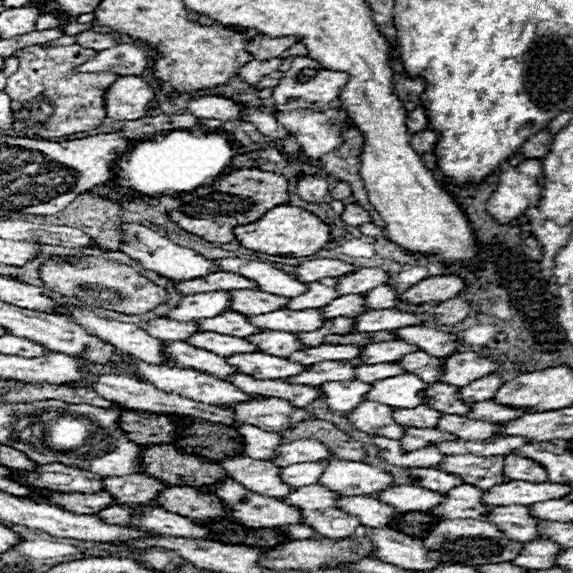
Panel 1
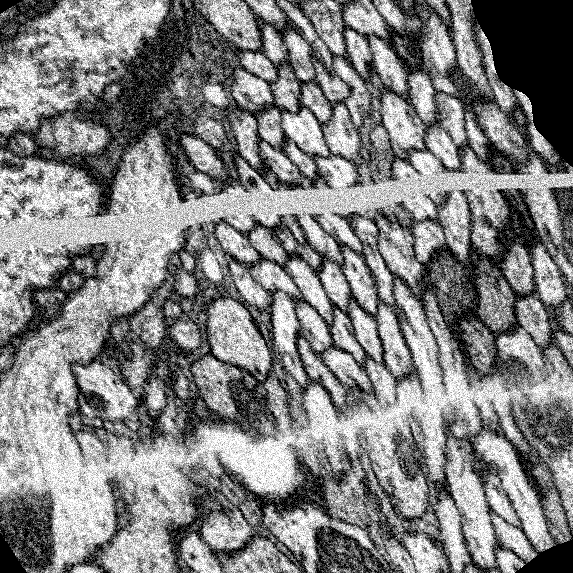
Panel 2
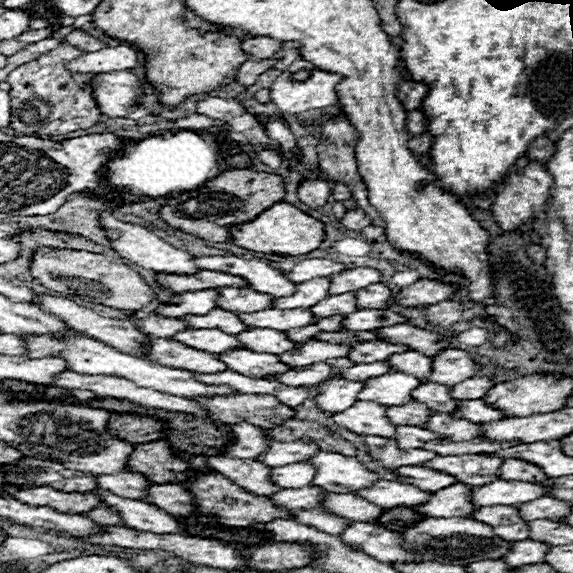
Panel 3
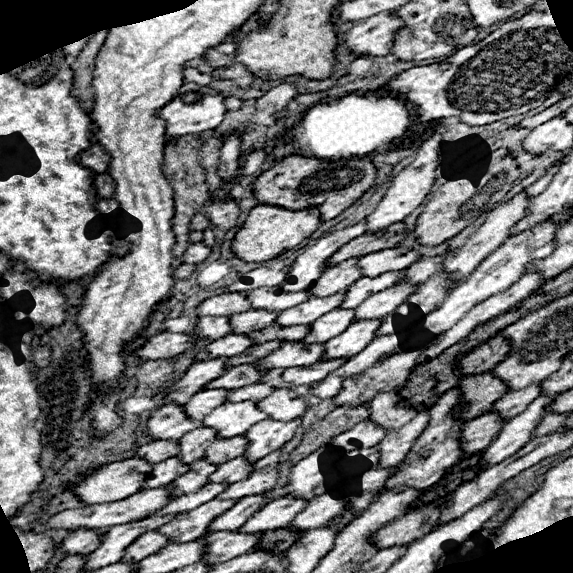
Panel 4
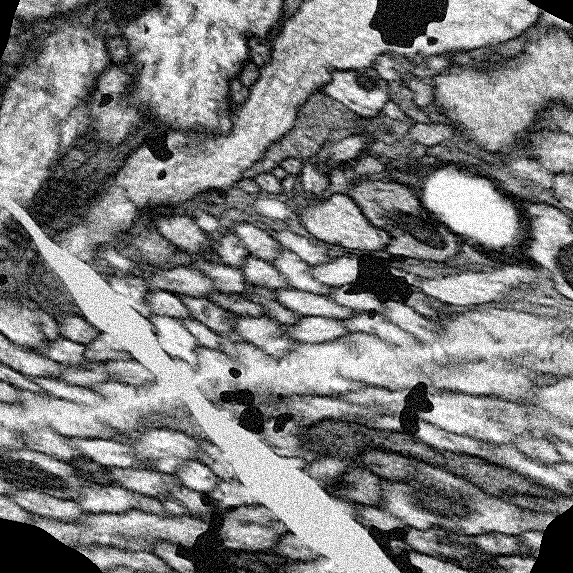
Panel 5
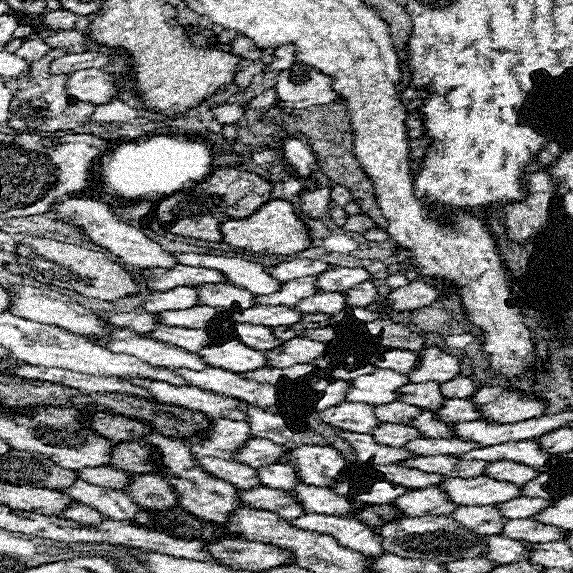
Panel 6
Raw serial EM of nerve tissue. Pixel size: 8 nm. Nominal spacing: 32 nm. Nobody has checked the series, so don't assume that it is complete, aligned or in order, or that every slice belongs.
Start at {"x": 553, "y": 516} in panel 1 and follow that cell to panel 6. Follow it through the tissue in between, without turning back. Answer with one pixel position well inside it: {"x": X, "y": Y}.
{"x": 518, "y": 509}

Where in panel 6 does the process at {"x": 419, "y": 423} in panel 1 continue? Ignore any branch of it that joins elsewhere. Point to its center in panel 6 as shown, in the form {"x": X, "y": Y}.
{"x": 398, "y": 412}

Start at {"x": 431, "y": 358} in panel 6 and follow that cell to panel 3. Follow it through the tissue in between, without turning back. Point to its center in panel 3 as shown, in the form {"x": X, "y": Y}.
{"x": 455, "y": 366}

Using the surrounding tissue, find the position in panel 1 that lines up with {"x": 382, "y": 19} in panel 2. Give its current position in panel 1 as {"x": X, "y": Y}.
{"x": 445, "y": 516}

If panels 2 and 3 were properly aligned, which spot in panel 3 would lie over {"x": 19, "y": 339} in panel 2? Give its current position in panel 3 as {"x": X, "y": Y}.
{"x": 395, "y": 46}

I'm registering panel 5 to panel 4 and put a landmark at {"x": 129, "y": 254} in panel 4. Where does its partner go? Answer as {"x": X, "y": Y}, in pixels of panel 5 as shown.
{"x": 223, "y": 135}

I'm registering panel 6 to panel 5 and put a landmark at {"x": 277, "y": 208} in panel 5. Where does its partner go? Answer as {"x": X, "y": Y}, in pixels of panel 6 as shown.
{"x": 340, "y": 242}

